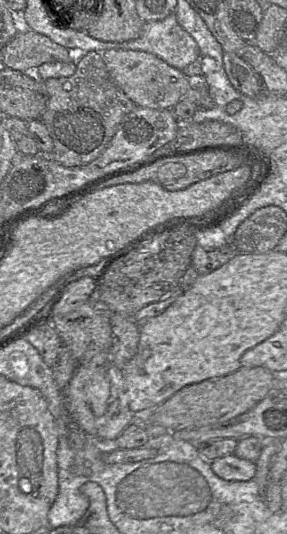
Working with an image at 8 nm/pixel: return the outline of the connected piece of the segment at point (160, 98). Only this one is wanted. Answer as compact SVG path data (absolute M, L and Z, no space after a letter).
M109 49L102 52L109 75L115 85L138 107L172 109L190 92L191 79L154 54L126 49Z

